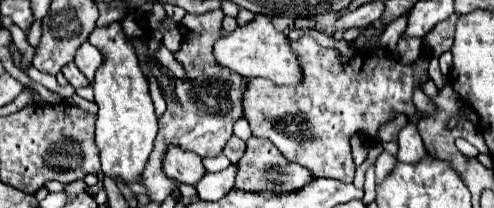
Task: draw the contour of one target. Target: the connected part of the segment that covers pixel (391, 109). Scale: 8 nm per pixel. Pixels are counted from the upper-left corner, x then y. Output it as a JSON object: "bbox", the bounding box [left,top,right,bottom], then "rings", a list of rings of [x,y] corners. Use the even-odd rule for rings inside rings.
{"bbox":[244,36,428,184],"rings":[[[302,36],[298,42],[292,44],[294,52],[302,60],[304,80],[296,86],[278,86],[272,80],[252,78],[244,92],[244,118],[250,122],[252,134],[268,138],[276,144],[276,148],[288,158],[298,164],[304,164],[308,170],[314,172],[316,178],[338,178],[350,184],[354,180],[356,164],[352,162],[350,152],[350,136],[358,132],[366,132],[368,138],[376,138],[380,124],[390,120],[396,112],[404,112],[408,118],[416,112],[412,104],[414,82],[420,84],[428,80],[428,60],[420,58],[418,64],[406,66],[386,54],[382,48],[372,48],[370,52],[362,52],[350,64],[342,66],[340,56],[336,50],[322,48],[314,38]]]}

